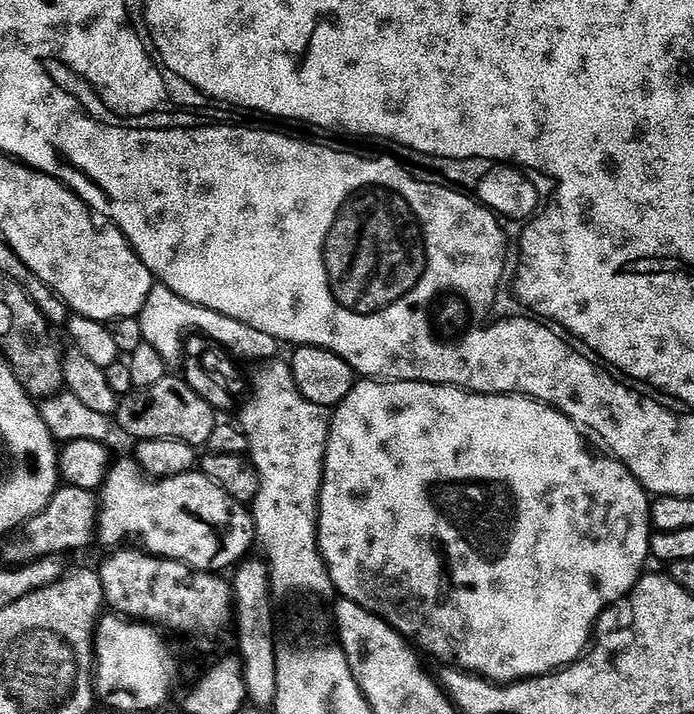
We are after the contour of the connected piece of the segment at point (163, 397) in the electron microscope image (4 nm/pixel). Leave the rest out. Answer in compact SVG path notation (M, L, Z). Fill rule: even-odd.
M169 374L162 382L157 382L149 388L142 388L133 391L132 395L125 396L119 401L114 413L114 420L120 423L120 428L128 436L133 436L133 441L157 440L158 438L174 438L193 446L207 445L208 439L214 432L218 423L218 413L215 408L211 408L198 394L194 394L184 379L179 375Z

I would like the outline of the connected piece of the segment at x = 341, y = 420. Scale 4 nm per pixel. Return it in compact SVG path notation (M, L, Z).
M371 378L361 379L350 390L350 394L344 399L330 416L330 431L328 433L328 449L324 455L324 480L320 483L320 506L318 509L318 543L320 553L324 556L324 562L328 566L328 573L332 579L332 587L345 600L353 600L360 604L368 612L375 616L381 616L391 628L395 628L405 640L411 642L421 653L429 652L436 660L448 664L453 669L465 674L475 674L489 682L515 682L526 680L530 676L544 676L548 672L554 672L567 668L569 664L576 663L585 655L589 647L588 639L592 636L592 627L596 619L607 610L611 604L616 604L620 599L627 597L639 582L645 571L644 563L650 560L650 541L654 531L652 517L650 515L650 496L644 488L630 474L626 465L611 455L595 456L588 449L588 444L583 440L581 429L570 417L565 416L557 408L551 408L549 404L542 404L539 400L533 400L531 396L519 394L497 394L485 396L473 394L462 388L453 388L447 384L423 384L417 380L394 380L385 382Z

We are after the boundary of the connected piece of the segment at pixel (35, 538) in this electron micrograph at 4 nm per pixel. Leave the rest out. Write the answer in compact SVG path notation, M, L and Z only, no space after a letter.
M71 486L57 487L52 500L37 516L30 518L3 545L3 563L8 566L32 564L35 560L44 560L47 556L63 557L63 552L76 552L92 540L96 532L96 515L100 508L96 505L95 491Z

